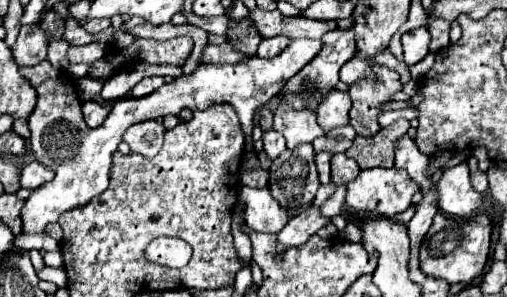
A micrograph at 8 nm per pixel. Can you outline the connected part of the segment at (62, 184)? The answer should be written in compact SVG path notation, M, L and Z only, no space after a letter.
M298 38L298 40L292 40L286 46L286 50L282 50L274 58L254 56L238 64L202 64L198 72L190 76L174 78L170 84L164 84L150 96L144 96L144 98L126 96L122 100L116 100L108 118L98 128L88 128L84 124L76 86L64 70L52 68L50 62L40 62L36 66L22 66L20 74L38 92L38 104L28 116L28 126L32 134L30 146L32 146L36 160L56 172L52 182L46 182L40 188L36 188L30 194L30 198L24 202L22 232L44 234L46 226L56 224L66 210L84 206L94 196L100 196L108 188L112 154L116 152L126 128L130 128L132 124L144 122L144 120L154 120L158 116L168 116L168 114L178 116L182 108L206 110L208 106L216 102L232 104L240 118L240 124L244 126L244 136L246 136L246 154L244 154L242 170L250 172L254 168L262 168L252 148L254 112L266 106L278 94L278 88L282 88L282 82L286 82L286 78L292 78L298 70L302 70L312 58L318 56L320 50L322 50L322 40Z

